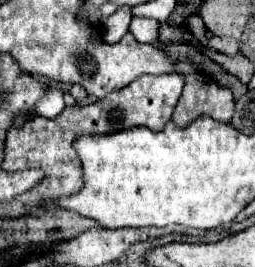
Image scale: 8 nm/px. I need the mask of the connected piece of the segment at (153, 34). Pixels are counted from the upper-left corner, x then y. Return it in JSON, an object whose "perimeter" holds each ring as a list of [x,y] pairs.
{"perimeter":[[[134,18],[130,24],[130,32],[146,44],[154,44],[158,40],[158,30],[160,30],[160,22],[154,18]]]}

